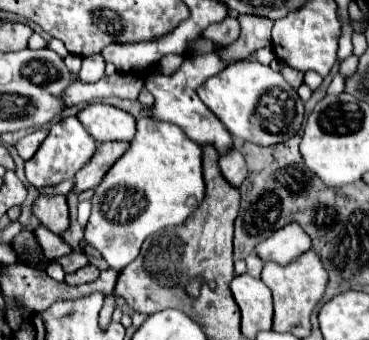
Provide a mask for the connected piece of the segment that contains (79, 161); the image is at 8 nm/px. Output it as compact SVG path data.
M64 117L56 125L52 125L50 135L44 139L36 155L26 161L26 177L34 187L48 187L72 179L76 171L80 171L96 153L96 141L92 135L82 127L78 117Z

